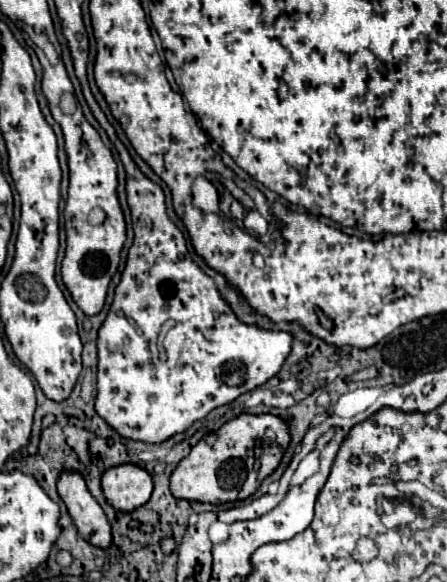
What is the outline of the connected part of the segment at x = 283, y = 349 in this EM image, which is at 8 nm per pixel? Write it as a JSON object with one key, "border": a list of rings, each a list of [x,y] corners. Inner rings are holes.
{"border":[[[98,106],[92,114],[106,130],[110,142],[116,146],[126,170],[126,200],[132,212],[134,242],[128,250],[126,268],[106,320],[98,330],[98,396],[94,408],[122,438],[158,444],[174,434],[186,432],[196,420],[210,410],[236,400],[240,394],[254,390],[280,372],[284,360],[292,350],[292,334],[284,330],[262,330],[254,324],[244,324],[236,318],[230,304],[220,296],[214,280],[200,270],[192,260],[184,234],[168,218],[164,190],[156,186],[130,158],[126,146],[118,140],[114,126],[108,122]],[[162,324],[170,324],[166,336],[158,336]]]}

